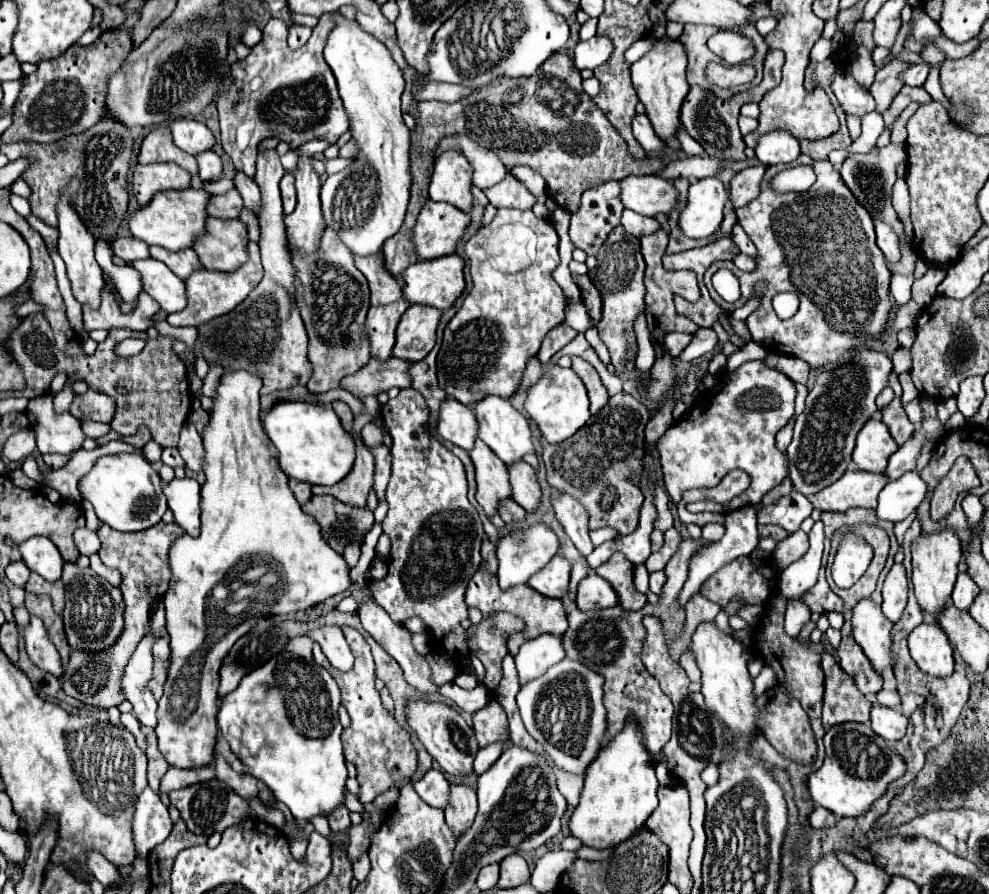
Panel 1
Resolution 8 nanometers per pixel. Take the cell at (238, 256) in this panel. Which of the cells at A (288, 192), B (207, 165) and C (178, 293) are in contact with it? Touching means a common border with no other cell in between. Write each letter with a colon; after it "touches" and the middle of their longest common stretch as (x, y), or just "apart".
A: apart
B: apart
C: apart

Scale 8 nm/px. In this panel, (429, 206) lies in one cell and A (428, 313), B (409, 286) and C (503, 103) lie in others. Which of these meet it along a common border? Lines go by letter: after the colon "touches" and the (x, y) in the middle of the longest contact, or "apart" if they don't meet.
A: apart
B: touches (434, 257)
C: touches (412, 229)

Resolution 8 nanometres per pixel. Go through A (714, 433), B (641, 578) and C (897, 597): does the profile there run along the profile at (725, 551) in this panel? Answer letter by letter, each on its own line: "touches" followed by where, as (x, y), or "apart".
A: touches (740, 507)
B: apart
C: apart

